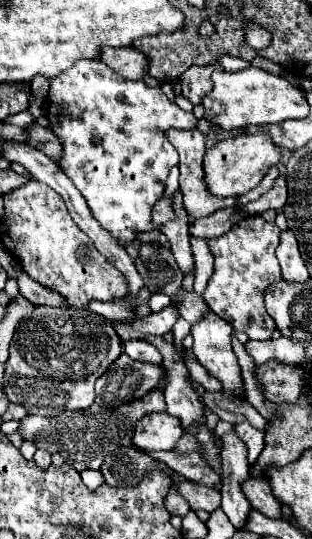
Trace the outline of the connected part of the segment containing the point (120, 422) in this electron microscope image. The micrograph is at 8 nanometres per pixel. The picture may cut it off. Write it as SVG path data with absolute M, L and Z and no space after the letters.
M150 391L142 399L130 401L128 405L116 405L116 407L100 407L92 405L88 409L80 411L66 411L56 417L42 417L42 415L26 415L20 421L20 437L24 441L32 441L38 449L44 449L48 453L60 453L66 463L76 465L76 471L84 469L100 469L104 455L108 451L114 451L118 445L132 445L132 433L134 423L148 415L150 411L164 411L164 395L160 391Z

